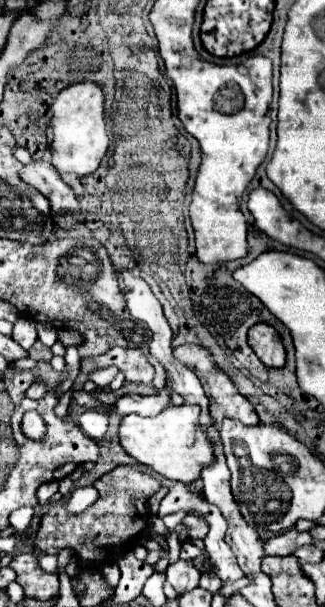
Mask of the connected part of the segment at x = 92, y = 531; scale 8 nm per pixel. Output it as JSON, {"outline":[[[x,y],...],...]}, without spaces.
{"outline":[[[116,467],[114,471],[100,477],[94,487],[98,489],[98,501],[80,515],[68,515],[60,511],[60,505],[54,505],[40,523],[40,529],[34,537],[34,549],[46,555],[56,555],[60,549],[70,549],[78,559],[98,561],[116,559],[144,529],[148,529],[148,499],[162,485],[148,473],[140,473],[132,467]]]}

